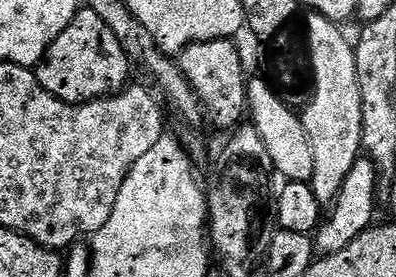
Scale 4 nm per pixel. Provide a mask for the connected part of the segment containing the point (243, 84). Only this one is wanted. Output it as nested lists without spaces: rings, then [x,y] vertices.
[[[234,40],[198,41],[182,53],[177,62],[190,87],[199,96],[206,120],[219,129],[234,130],[247,113],[247,83],[249,74],[242,69],[241,56]]]

